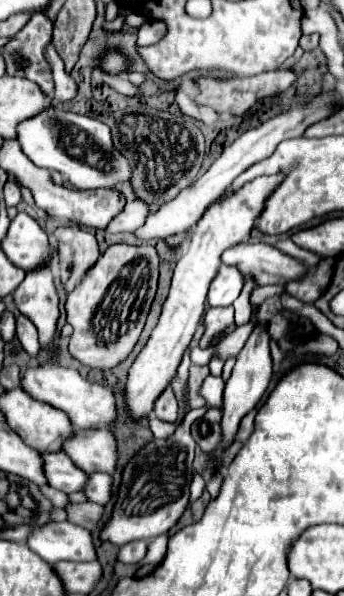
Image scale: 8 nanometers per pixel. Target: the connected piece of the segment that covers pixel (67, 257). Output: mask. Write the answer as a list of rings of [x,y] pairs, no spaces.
[[[61,226],[59,230],[55,230],[55,238],[59,240],[61,280],[67,292],[71,292],[91,268],[91,264],[95,264],[95,260],[99,258],[99,246],[93,234],[73,230],[69,226]]]

